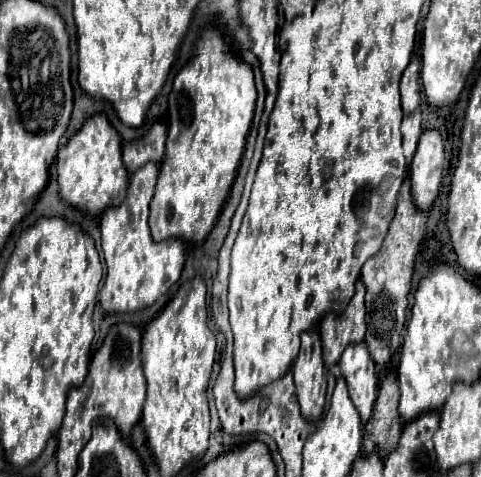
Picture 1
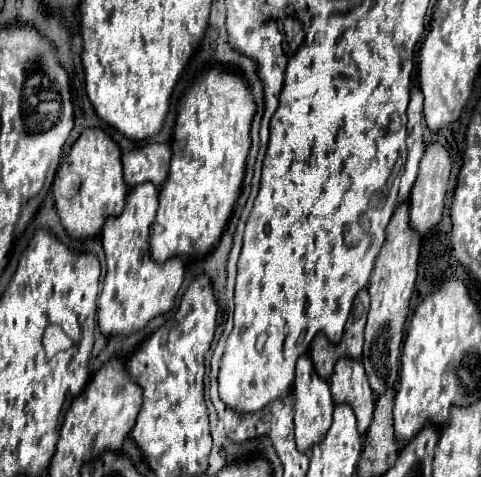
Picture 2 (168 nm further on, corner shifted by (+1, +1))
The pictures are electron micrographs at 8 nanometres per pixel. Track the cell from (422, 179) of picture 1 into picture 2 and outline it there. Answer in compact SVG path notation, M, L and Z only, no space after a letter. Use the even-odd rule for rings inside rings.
M439 143L427 145L419 165L417 181L409 195L411 227L421 235L425 235L441 221L449 173L451 159L445 147Z

